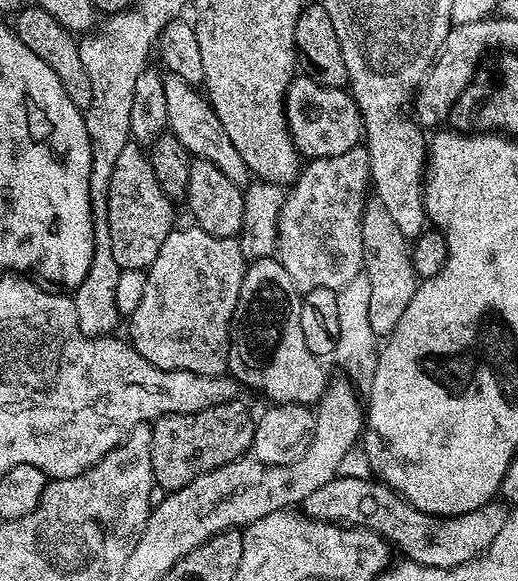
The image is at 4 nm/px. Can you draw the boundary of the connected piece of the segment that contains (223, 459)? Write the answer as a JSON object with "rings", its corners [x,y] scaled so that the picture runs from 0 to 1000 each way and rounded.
{"rings":[[[467,688],[434,692],[376,713],[315,713],[293,733],[297,833],[317,847],[346,843],[417,806],[481,783],[490,766],[492,714]]]}

